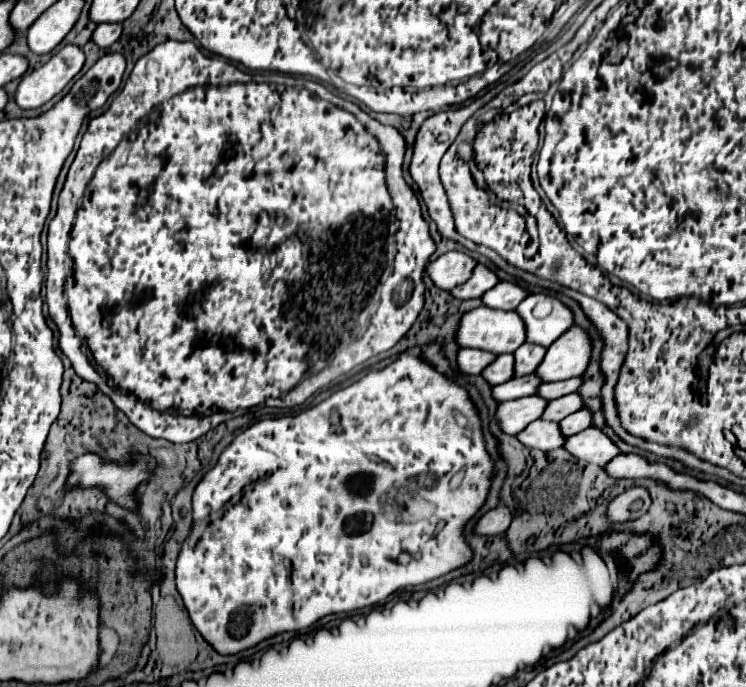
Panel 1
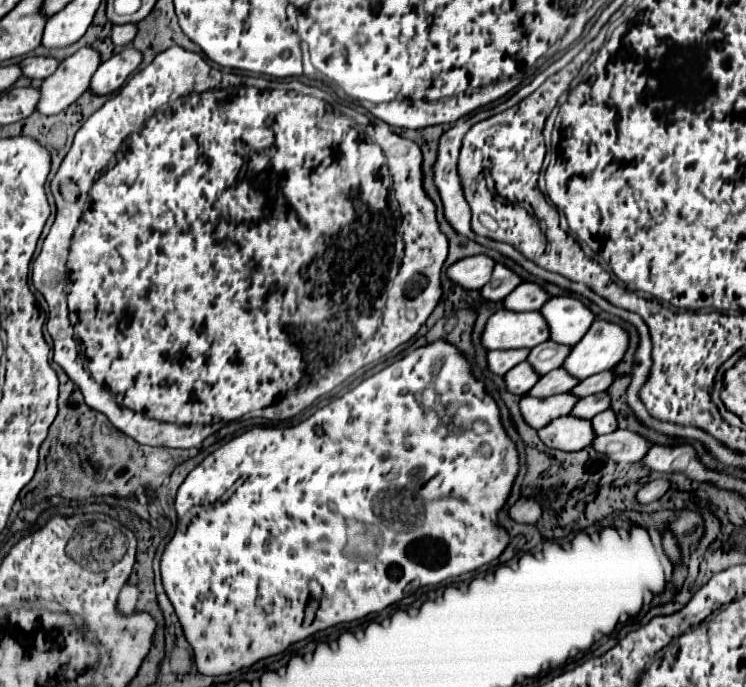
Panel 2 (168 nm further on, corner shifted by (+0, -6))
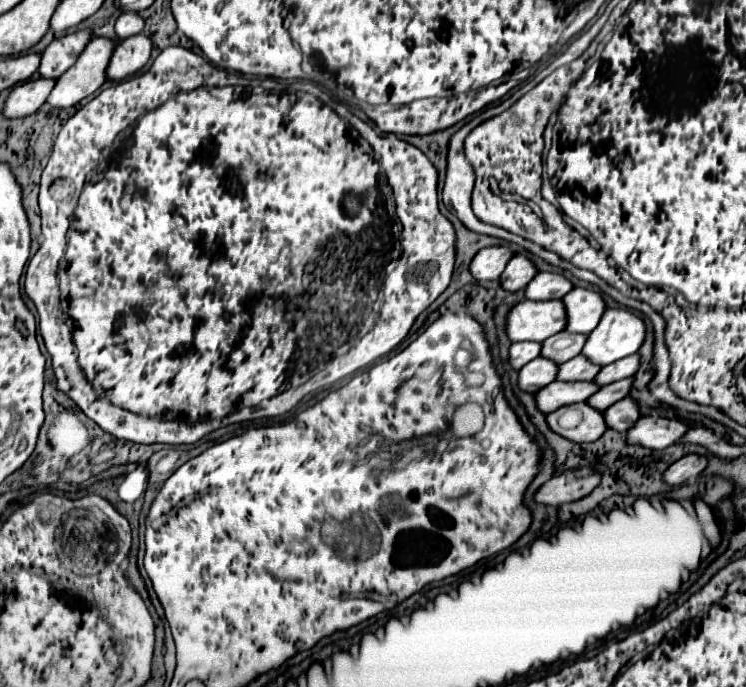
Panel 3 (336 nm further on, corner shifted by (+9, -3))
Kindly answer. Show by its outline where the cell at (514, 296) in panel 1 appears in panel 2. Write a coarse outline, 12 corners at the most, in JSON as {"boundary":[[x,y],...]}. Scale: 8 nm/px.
{"boundary":[[522,283],[504,299],[510,311],[538,311],[550,295]]}

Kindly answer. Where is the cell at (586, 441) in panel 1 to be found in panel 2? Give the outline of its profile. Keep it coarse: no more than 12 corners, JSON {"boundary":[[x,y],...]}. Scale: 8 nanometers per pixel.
{"boundary":[[618,429],[598,435],[592,447],[616,463],[646,457],[652,443]]}

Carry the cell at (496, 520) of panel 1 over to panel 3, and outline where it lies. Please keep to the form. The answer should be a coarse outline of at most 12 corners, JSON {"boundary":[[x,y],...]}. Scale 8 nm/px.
{"boundary":[[591,468],[565,470],[545,482],[535,504],[561,506],[599,484]]}

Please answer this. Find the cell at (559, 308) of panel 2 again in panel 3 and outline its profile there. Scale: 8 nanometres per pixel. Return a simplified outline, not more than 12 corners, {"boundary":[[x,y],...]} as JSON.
{"boundary":[[573,288],[561,300],[565,330],[589,334],[605,310],[601,294]]}

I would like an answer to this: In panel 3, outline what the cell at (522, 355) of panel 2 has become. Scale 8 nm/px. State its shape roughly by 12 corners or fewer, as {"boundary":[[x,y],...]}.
{"boundary":[[539,342],[509,346],[509,366],[519,370],[539,356]]}

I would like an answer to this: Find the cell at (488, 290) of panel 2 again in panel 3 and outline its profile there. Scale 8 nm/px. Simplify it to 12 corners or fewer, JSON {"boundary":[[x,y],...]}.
{"boundary":[[513,256],[501,276],[501,286],[517,292],[535,276],[525,256]]}

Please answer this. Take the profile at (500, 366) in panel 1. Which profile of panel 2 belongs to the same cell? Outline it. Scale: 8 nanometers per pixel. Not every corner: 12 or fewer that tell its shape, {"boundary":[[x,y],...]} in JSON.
{"boundary":[[530,363],[506,373],[508,391],[526,395],[540,375]]}

